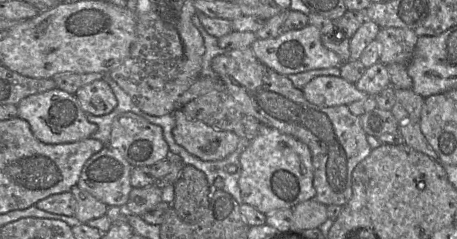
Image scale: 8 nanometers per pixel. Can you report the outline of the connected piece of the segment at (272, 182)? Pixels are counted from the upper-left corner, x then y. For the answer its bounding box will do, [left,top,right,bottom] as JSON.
[238,125,315,214]

